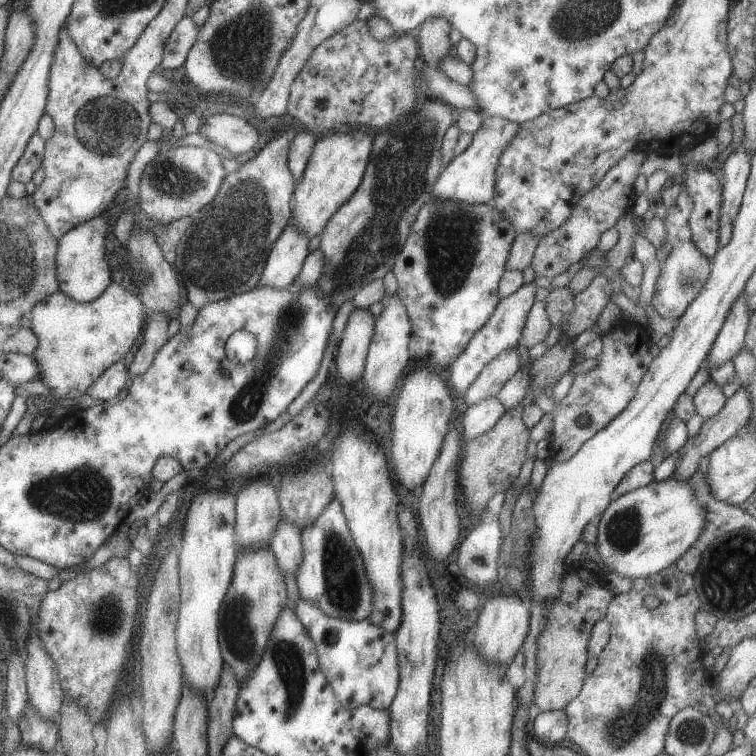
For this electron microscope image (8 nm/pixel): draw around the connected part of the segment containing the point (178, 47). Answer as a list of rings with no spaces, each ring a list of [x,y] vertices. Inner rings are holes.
[[[191,17],[180,18],[167,36],[159,66],[169,71],[183,66],[186,54],[197,38],[197,32],[197,24]]]

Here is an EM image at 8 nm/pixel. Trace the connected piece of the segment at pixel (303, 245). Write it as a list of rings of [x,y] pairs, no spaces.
[[[289,220],[270,248],[258,284],[277,290],[287,288],[296,280],[309,254],[307,242],[308,239]]]

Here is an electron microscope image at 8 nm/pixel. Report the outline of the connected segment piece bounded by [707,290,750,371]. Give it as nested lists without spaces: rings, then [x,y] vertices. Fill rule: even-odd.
[[[745,290],[735,298],[725,316],[721,328],[707,353],[707,370],[713,370],[720,364],[731,360],[744,346],[745,332],[750,315],[749,306],[745,302]]]

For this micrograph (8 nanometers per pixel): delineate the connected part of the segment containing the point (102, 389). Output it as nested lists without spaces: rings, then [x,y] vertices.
[[[123,359],[115,361],[87,388],[87,394],[95,400],[114,400],[127,380],[126,372]]]

